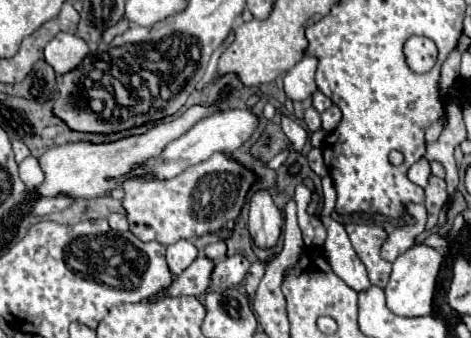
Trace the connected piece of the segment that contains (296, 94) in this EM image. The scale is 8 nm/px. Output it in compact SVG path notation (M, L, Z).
M303 57L293 69L287 71L283 85L285 85L285 95L291 101L305 101L317 91L315 67L317 67L315 57Z

